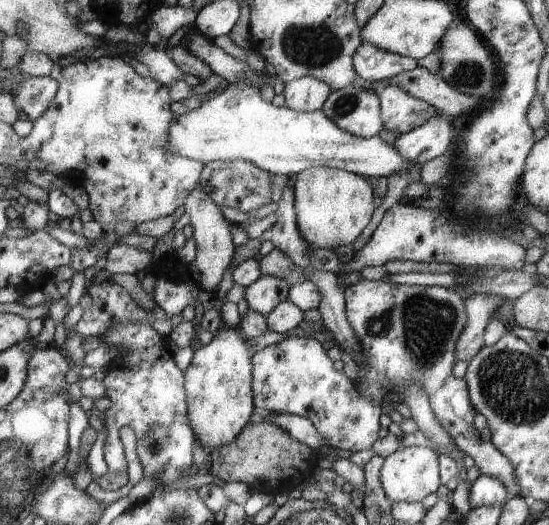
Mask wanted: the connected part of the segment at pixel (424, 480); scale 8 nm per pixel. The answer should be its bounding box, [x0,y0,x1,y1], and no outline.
[380,447,441,503]

